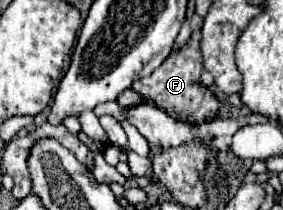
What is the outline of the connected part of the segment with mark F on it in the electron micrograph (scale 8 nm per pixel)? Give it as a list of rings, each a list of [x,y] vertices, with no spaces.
[[[194,29],[186,45],[180,47],[178,51],[172,51],[172,55],[150,77],[132,83],[132,91],[140,95],[140,101],[152,101],[158,109],[166,111],[170,117],[192,125],[210,123],[224,109],[224,103],[200,81],[200,75],[204,71],[204,63],[202,63],[204,59],[198,43],[200,43],[200,29]]]

